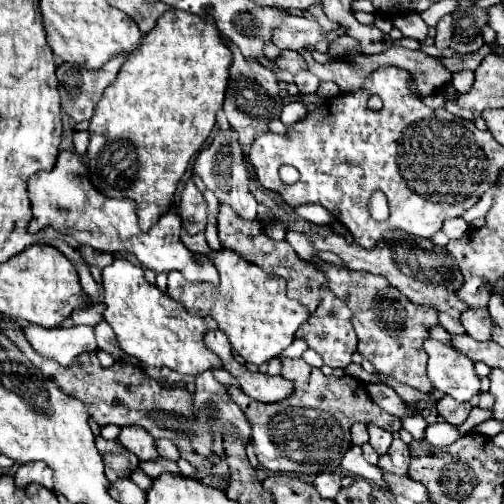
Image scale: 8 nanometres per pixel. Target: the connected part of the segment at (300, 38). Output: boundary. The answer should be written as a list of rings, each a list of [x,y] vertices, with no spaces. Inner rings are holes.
[[[287,15],[285,21],[273,31],[273,43],[279,49],[291,51],[315,49],[315,45],[325,39],[327,33],[321,29],[321,25],[303,15]]]

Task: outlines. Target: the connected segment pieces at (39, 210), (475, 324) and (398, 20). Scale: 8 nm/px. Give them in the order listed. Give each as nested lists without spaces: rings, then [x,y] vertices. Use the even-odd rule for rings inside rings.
[[[61,151],[51,171],[41,171],[29,177],[29,191],[33,217],[37,219],[39,227],[49,225],[61,233],[71,233],[79,243],[91,245],[93,249],[101,251],[119,253],[119,247],[125,247],[127,253],[131,253],[141,265],[153,269],[155,273],[169,273],[177,269],[185,275],[187,281],[207,281],[215,285],[219,283],[217,269],[207,261],[195,263],[191,251],[181,243],[181,217],[177,213],[165,213],[157,221],[157,225],[153,225],[153,229],[149,229],[147,233],[141,231],[136,203],[129,199],[105,197],[101,191],[93,189],[93,183],[89,181],[89,171],[77,153]]]
[[[479,309],[479,311],[465,311],[459,317],[461,325],[465,327],[467,335],[471,335],[477,341],[487,341],[491,339],[491,317],[487,309]]]
[[[415,12],[402,13],[393,17],[393,25],[397,27],[404,37],[423,41],[427,38],[428,25]]]

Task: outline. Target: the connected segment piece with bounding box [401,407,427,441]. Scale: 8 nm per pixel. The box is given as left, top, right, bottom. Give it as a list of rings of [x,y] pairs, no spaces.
[[[413,407],[413,415],[401,417],[401,423],[403,423],[403,429],[413,435],[415,441],[421,441],[423,439],[423,431],[427,427],[427,421],[423,419],[423,415],[415,407]]]

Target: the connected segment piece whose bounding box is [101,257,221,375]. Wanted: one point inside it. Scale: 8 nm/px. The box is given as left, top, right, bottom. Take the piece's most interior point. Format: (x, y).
(149, 325)

